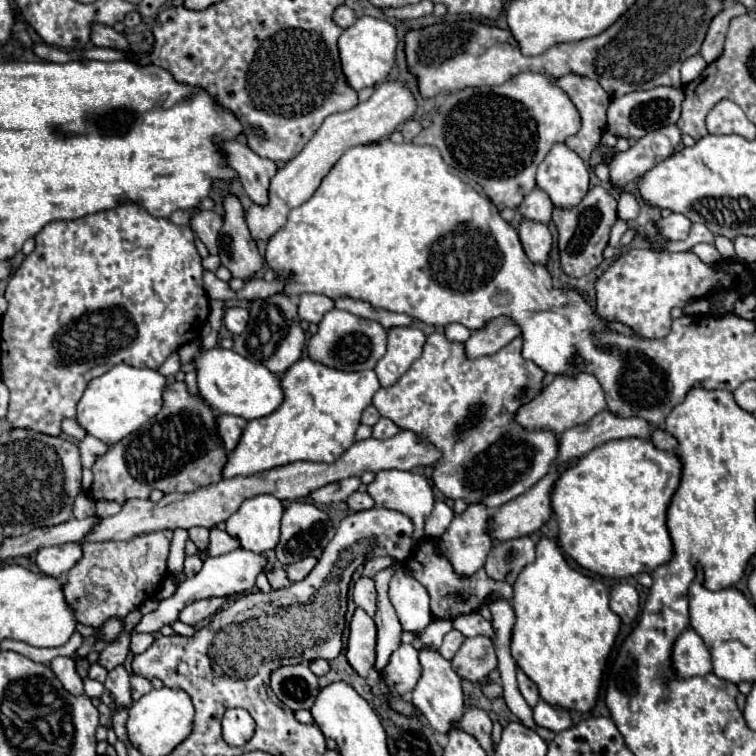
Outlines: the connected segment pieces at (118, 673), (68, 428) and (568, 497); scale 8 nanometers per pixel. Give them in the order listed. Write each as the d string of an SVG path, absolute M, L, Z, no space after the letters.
M119 664L113 670L109 670L107 680L105 680L105 688L113 694L115 706L131 706L131 692L129 692L129 674L127 670Z
M63 420L63 432L71 438L77 438L77 440L81 440L87 434L83 428L77 428L75 420Z
M641 438L611 440L577 458L561 472L551 490L553 520L559 526L559 544L563 552L581 568L611 578L653 572L657 566L669 562L673 556L673 546L665 524L665 512L673 492L679 486L679 478L681 470L677 456L673 452L657 450L651 442Z

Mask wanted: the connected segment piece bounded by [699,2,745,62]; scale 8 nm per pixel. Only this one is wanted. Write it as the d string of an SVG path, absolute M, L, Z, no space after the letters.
M727 2L723 6L723 10L711 20L709 28L707 28L707 36L703 40L703 46L699 50L699 54L707 60L707 62L713 62L719 54L721 54L721 48L723 48L723 42L725 42L725 34L727 34L727 28L729 28L729 20L733 16L739 16L743 14L745 8L741 4L735 4L735 2Z

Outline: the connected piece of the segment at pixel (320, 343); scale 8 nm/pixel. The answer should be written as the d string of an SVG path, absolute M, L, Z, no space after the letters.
M333 308L319 322L317 334L311 336L307 344L307 354L311 360L321 362L323 366L343 372L361 372L375 368L375 364L385 356L385 346L387 346L387 332L379 322Z

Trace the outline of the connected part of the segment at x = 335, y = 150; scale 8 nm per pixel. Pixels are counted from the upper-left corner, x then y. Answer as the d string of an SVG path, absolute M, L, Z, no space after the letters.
M385 82L379 84L373 92L373 96L367 102L357 104L349 112L331 114L325 118L321 128L315 132L315 136L305 144L305 148L289 162L285 162L283 168L277 170L277 174L271 178L269 186L269 202L267 204L251 204L247 210L247 226L255 242L269 240L277 230L281 230L287 222L287 214L291 208L301 206L307 202L313 192L319 188L323 176L333 168L333 164L341 158L341 154L347 148L377 142L385 138L389 132L393 132L401 122L409 120L415 112L415 98L413 94L401 84L401 82Z

